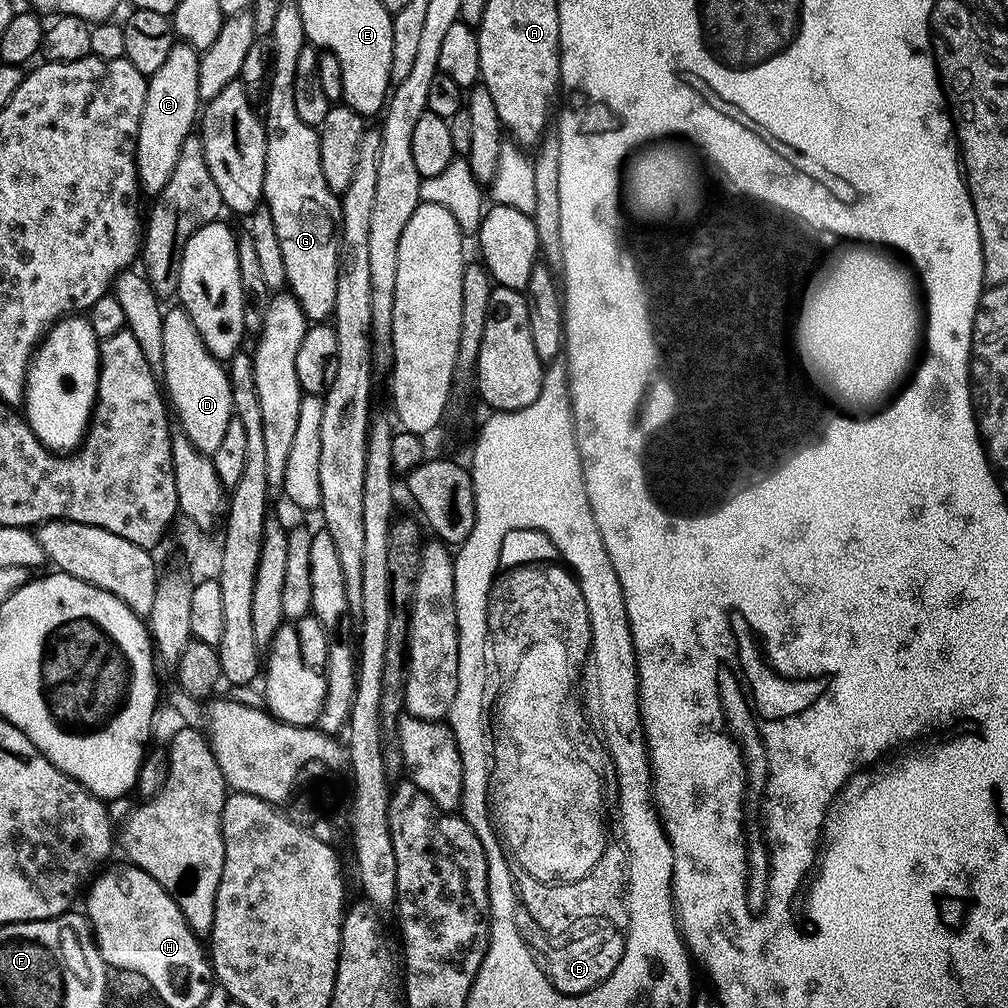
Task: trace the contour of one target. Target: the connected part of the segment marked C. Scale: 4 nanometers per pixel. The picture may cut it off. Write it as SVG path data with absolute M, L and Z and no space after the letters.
M183 42L173 43L170 54L153 76L147 77L148 89L146 102L140 119L140 129L135 136L136 142L136 179L141 193L148 198L155 198L170 174L174 174L174 165L178 154L182 154L182 142L193 135L198 113L202 108L198 90L198 72L200 70L200 53Z

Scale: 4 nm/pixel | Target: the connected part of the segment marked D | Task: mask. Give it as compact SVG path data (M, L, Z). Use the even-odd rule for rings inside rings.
M173 306L172 309L163 313L159 321L160 327L160 352L164 355L164 376L162 372L162 388L166 393L167 403L171 411L180 419L179 426L182 432L192 441L193 446L199 448L205 454L216 452L222 442L222 434L226 432L226 426L234 418L232 398L234 389L228 381L228 376L224 373L225 365L219 360L215 360L208 352L208 348L200 340L198 330L190 322L190 318L184 313L184 309Z

